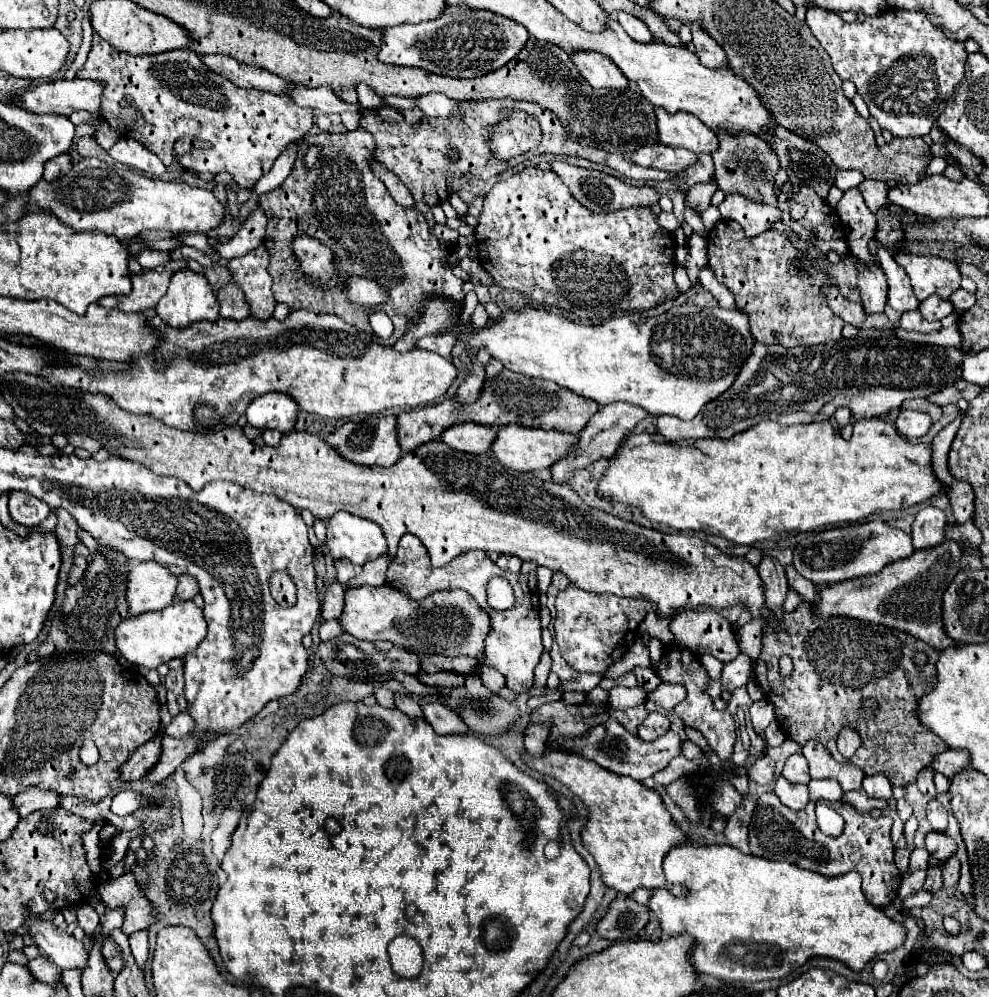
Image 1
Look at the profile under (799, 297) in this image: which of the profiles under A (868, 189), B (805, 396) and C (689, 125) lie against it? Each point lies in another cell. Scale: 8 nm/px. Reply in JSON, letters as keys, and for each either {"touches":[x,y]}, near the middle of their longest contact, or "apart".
{"A":"apart","B":{"touches":[796,346]},"C":"apart"}

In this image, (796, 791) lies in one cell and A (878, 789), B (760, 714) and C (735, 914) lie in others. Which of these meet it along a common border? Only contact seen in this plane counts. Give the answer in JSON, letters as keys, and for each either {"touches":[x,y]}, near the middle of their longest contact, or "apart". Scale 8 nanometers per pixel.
{"A":"apart","B":"apart","C":"apart"}

